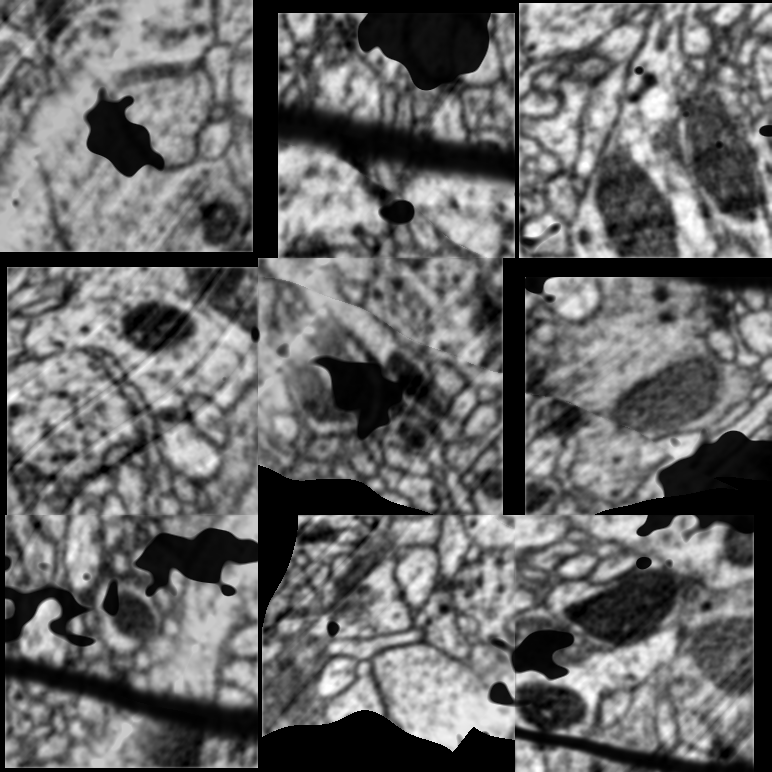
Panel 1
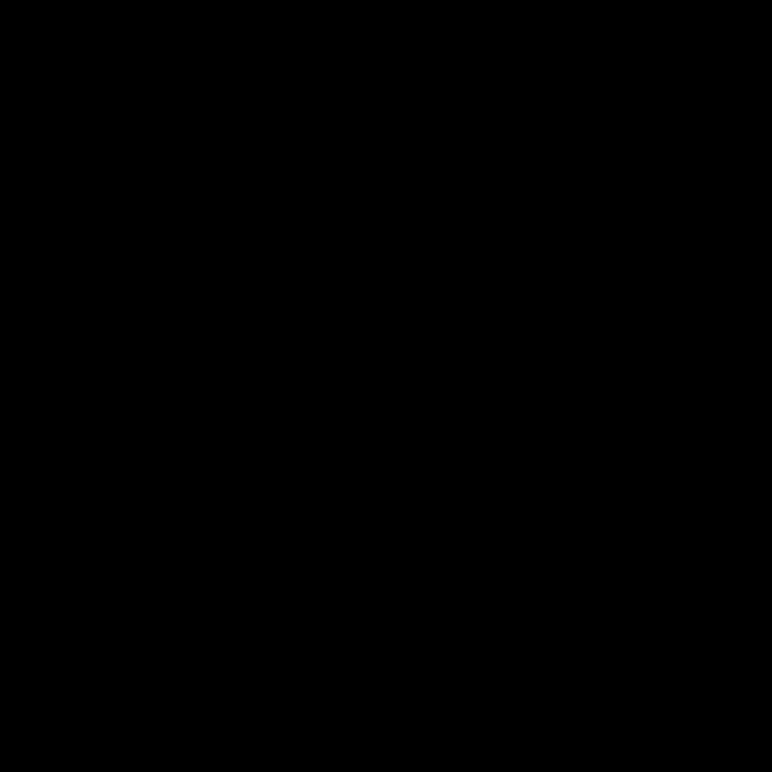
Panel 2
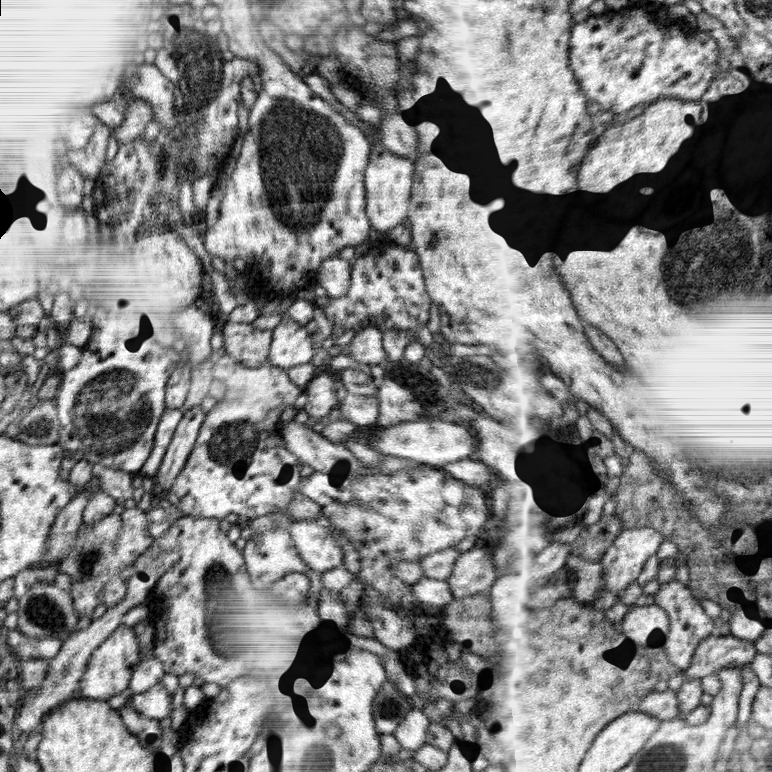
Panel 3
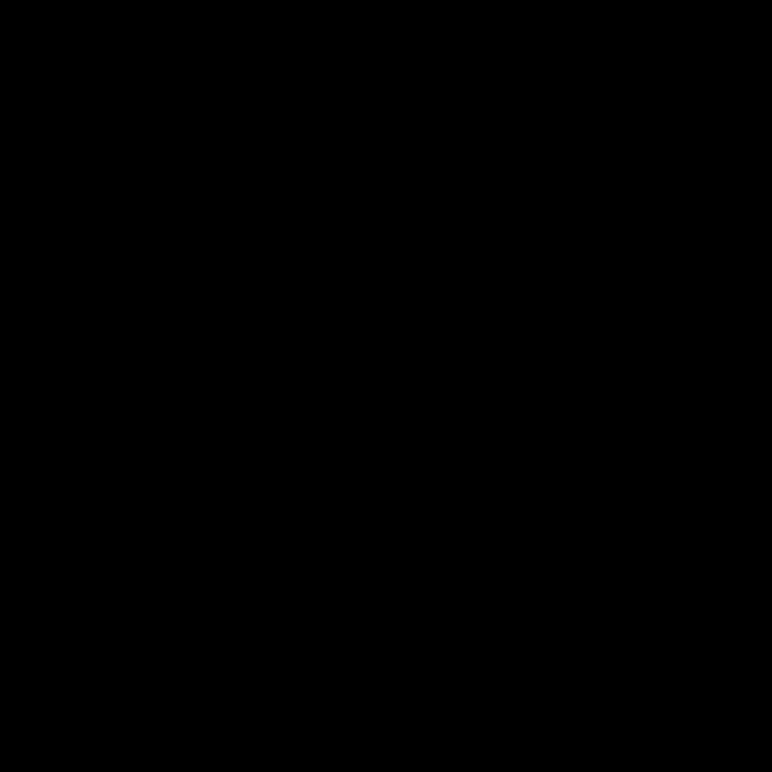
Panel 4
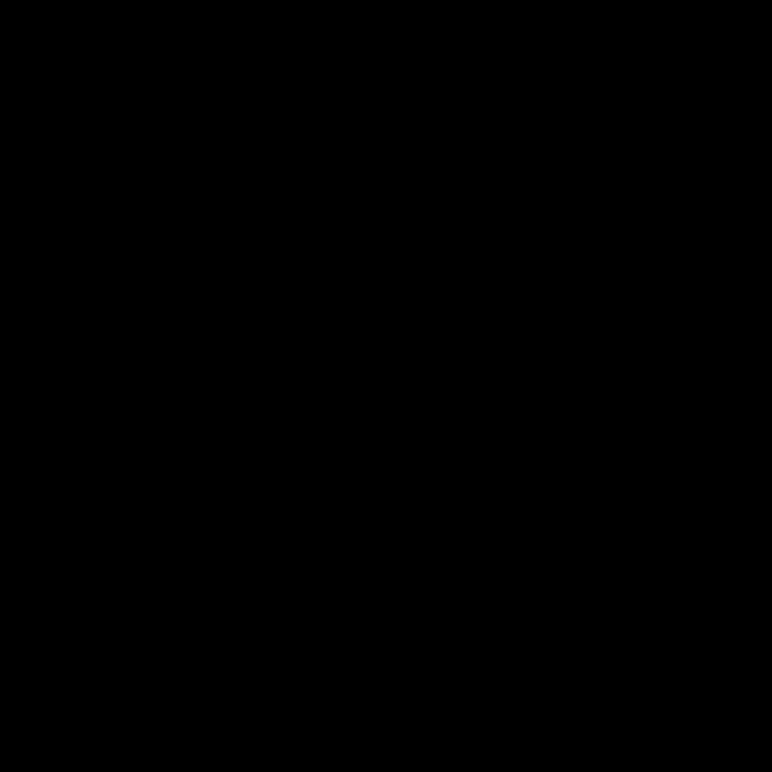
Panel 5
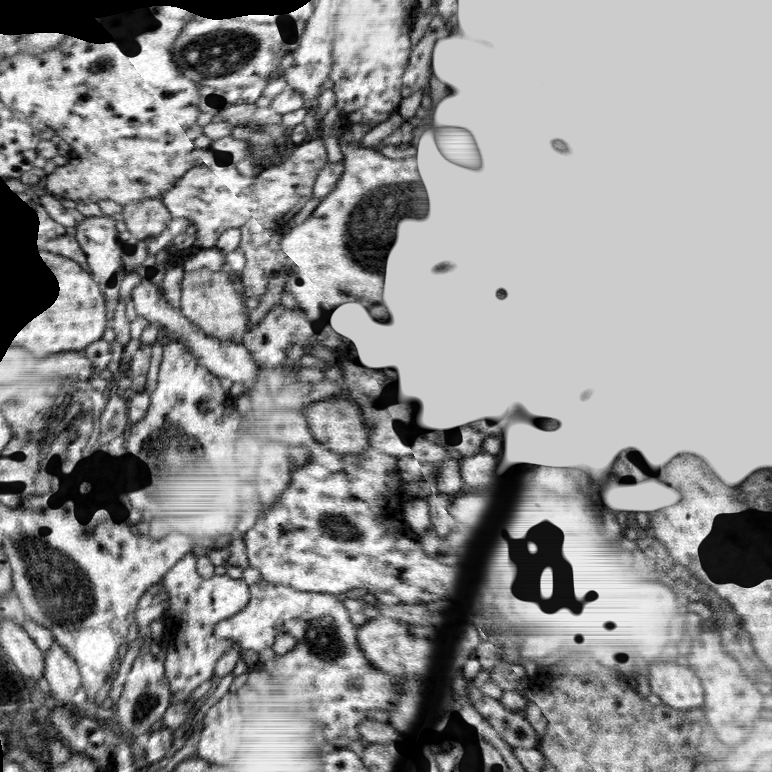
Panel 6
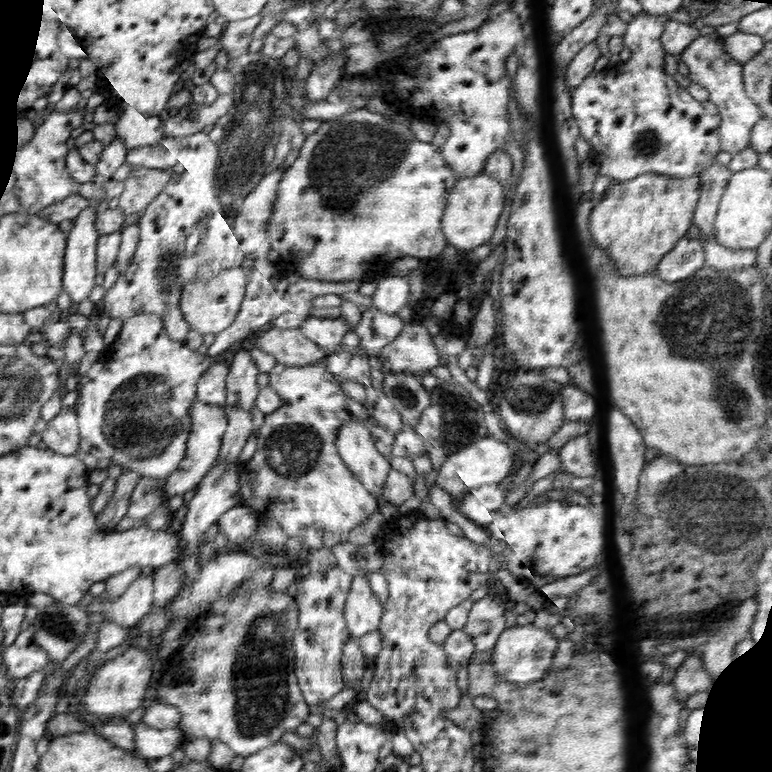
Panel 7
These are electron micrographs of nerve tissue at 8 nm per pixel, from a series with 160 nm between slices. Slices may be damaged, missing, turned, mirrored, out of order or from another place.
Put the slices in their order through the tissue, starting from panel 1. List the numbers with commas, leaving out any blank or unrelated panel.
1, 7, 3, 6

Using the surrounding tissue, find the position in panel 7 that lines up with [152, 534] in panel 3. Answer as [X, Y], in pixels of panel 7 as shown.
[189, 555]

